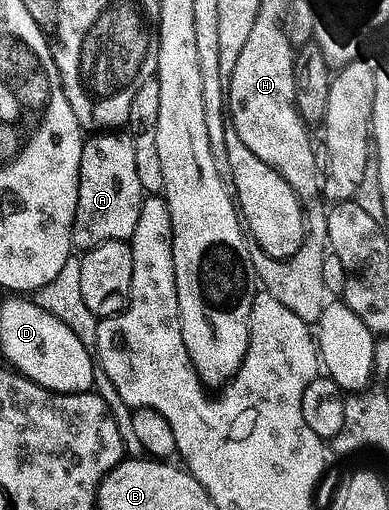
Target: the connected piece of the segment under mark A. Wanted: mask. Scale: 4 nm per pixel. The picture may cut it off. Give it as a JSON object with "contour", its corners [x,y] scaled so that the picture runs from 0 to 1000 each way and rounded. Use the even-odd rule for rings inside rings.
{"contour":[[[272,259],[234,275],[229,269],[211,284],[206,388],[190,429],[193,488],[229,490],[267,482],[267,475],[342,473],[350,443],[360,443],[365,398],[378,390],[380,378],[365,371],[350,325],[342,265],[311,267],[303,259]]]}

